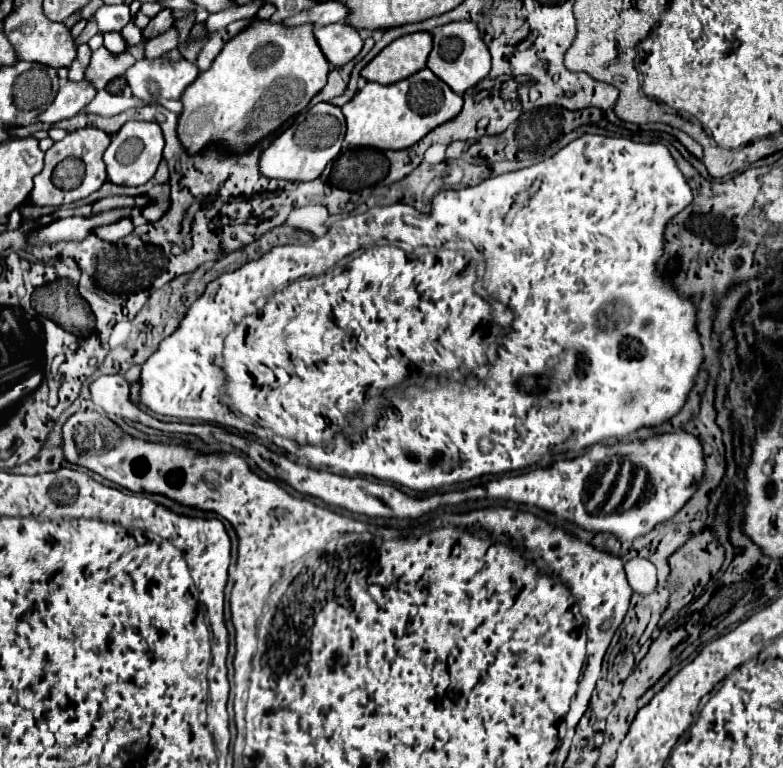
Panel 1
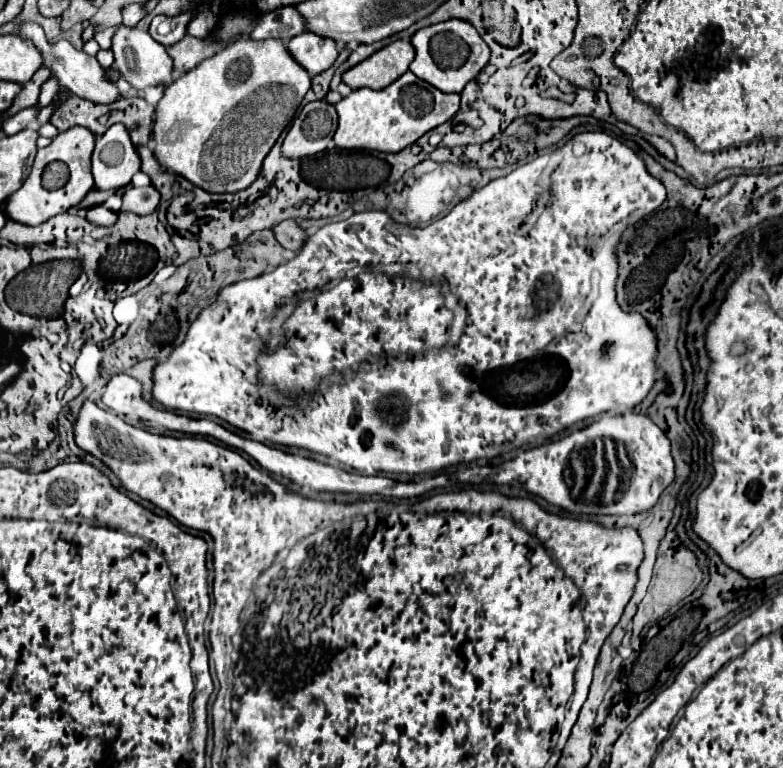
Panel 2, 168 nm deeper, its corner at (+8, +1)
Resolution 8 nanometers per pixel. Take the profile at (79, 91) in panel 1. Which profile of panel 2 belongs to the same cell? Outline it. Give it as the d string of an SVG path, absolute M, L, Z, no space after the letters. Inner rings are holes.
M34 105L34 107L22 109L20 113L16 113L14 117L10 117L8 121L4 121L2 131L4 131L6 135L14 135L14 133L18 133L18 131L26 129L26 127L30 125L30 121L32 121L32 119L36 119L36 115L40 113L40 109L42 109L40 105Z

